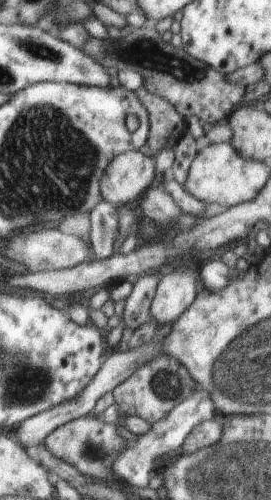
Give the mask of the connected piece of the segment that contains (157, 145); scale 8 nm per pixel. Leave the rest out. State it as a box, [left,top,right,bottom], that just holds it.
[134,86,182,157]

